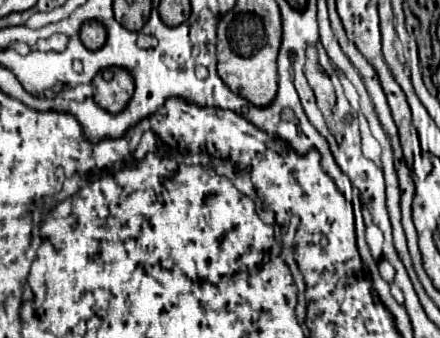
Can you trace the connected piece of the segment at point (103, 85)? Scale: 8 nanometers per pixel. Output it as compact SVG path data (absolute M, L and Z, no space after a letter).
M108 67L98 71L98 75L92 79L92 85L94 101L110 113L122 111L134 93L134 79L122 67Z

